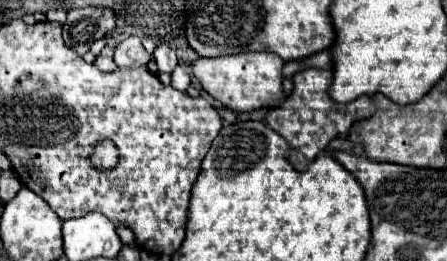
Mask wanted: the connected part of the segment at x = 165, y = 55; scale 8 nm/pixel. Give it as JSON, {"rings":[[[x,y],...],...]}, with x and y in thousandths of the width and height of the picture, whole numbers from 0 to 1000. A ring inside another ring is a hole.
{"rings":[[[356,172],[347,188],[347,241],[356,257],[360,280],[387,280],[387,264],[396,257],[396,218],[391,218],[391,195],[378,188],[374,172]]]}

